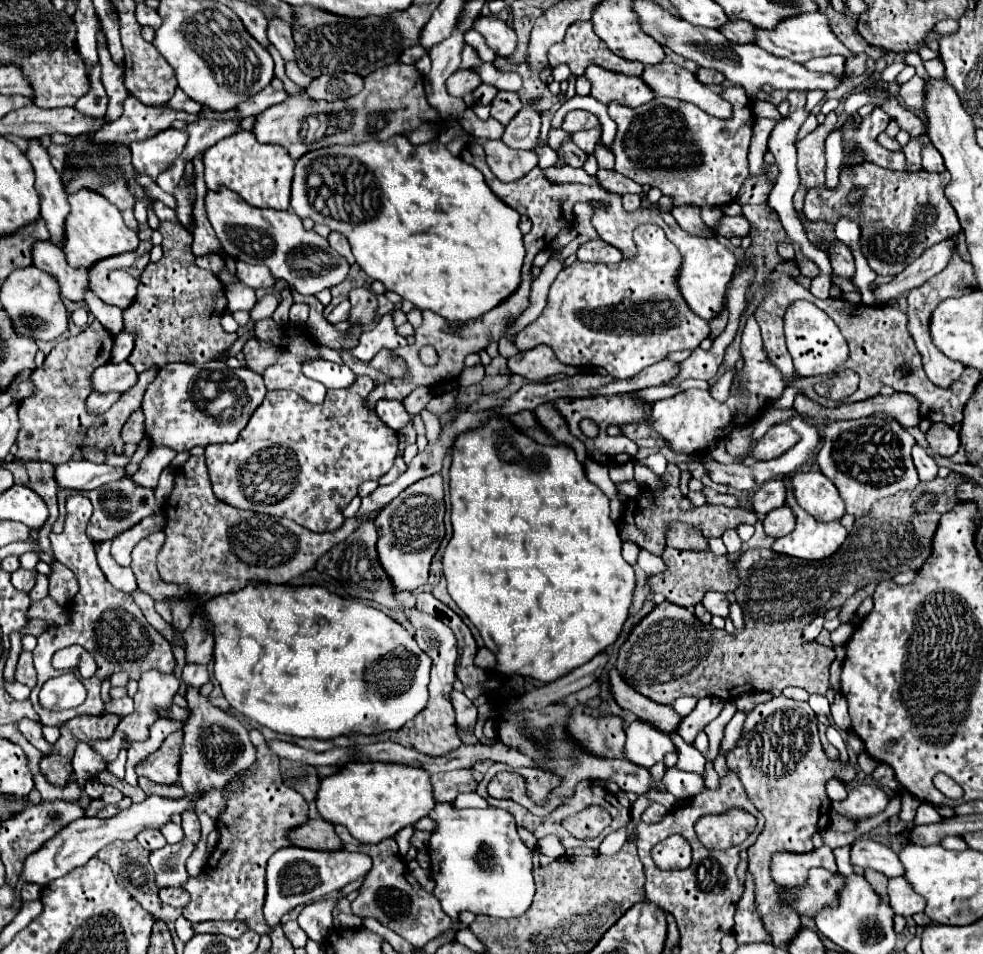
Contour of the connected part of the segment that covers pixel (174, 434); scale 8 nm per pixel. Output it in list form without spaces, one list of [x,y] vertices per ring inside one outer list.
[[[209,361],[203,365],[189,365],[189,363],[167,363],[165,367],[159,369],[155,381],[147,387],[145,397],[143,397],[143,413],[145,413],[145,425],[143,425],[143,437],[151,439],[151,447],[169,447],[177,453],[181,451],[189,451],[195,445],[209,445],[209,443],[233,443],[239,435],[239,431],[247,425],[249,417],[253,415],[253,411],[261,405],[267,389],[263,383],[263,375],[255,373],[251,369],[235,369],[233,375],[245,383],[247,387],[247,407],[243,411],[243,415],[231,419],[231,421],[219,421],[205,413],[203,409],[197,407],[195,401],[195,389],[203,391],[207,385],[209,375],[219,369],[225,371],[227,365],[221,361]]]

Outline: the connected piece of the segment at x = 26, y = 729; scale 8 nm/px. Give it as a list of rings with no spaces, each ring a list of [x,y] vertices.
[[[21,719],[19,723],[17,723],[17,727],[19,727],[19,731],[27,737],[27,741],[31,741],[41,753],[51,753],[53,751],[53,745],[51,743],[47,743],[45,741],[45,737],[43,737],[43,733],[41,733],[41,729],[43,729],[43,725],[39,723],[39,721],[33,721],[33,719]]]

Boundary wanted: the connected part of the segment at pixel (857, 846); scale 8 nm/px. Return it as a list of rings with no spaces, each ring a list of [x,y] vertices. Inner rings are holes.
[[[859,839],[851,845],[851,865],[859,867],[869,867],[875,869],[887,877],[899,877],[903,875],[901,861],[893,849],[887,845],[881,845],[873,839]]]

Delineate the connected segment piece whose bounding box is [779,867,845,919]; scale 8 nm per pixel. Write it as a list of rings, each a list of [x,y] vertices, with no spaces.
[[[813,867],[809,879],[797,887],[779,887],[779,897],[797,915],[815,917],[823,907],[837,907],[839,891],[845,887],[845,877],[841,873],[831,873],[823,867]]]

